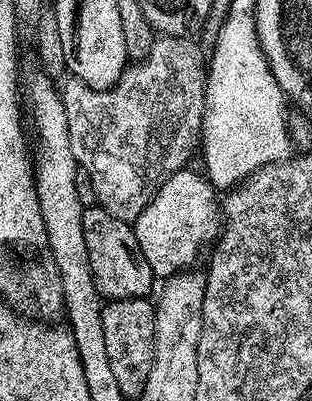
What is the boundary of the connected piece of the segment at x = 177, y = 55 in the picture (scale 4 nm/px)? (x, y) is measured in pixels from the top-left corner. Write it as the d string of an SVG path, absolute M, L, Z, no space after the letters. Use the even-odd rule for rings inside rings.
M163 36L155 40L146 59L127 66L122 73L121 85L115 88L97 91L76 78L71 78L69 82L70 84L66 88L63 86L60 92L64 109L67 110L68 129L75 161L93 181L94 190L97 192L97 202L103 209L112 213L112 217L116 217L120 221L133 224L134 220L140 217L142 210L146 208L138 176L138 162L140 162L140 153L144 153L142 141L144 141L146 129L154 117L152 113L174 113L178 107L172 107L172 105L184 105L180 109L186 111L192 101L200 101L200 97L207 97L208 65L206 59L204 63L201 49L190 40L190 37ZM116 123L134 125L134 143L121 142L121 128Z

